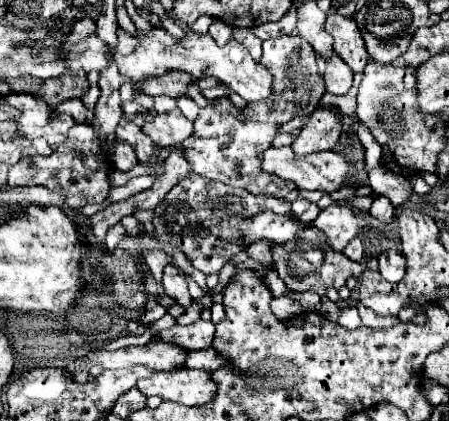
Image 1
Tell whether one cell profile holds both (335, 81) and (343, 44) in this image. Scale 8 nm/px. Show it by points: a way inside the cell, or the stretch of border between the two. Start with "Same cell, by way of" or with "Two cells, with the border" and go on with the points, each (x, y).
Two cells, with the border (335, 52), (350, 66), (350, 69), (355, 73)

